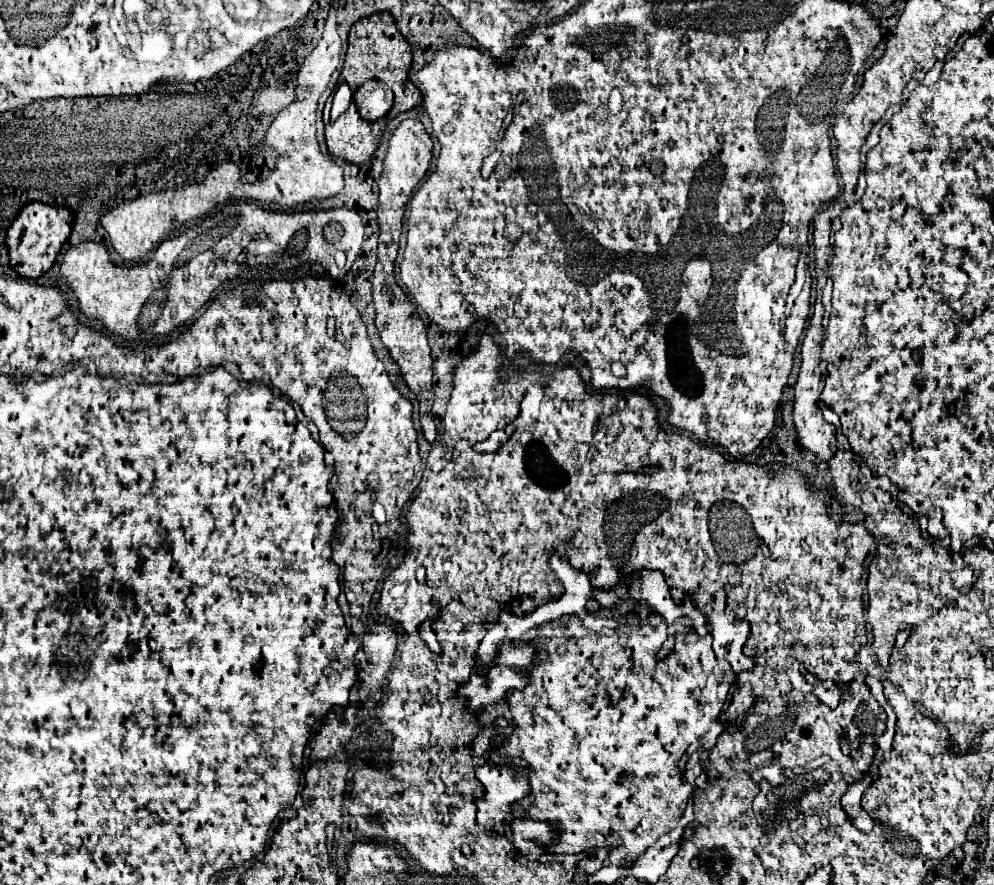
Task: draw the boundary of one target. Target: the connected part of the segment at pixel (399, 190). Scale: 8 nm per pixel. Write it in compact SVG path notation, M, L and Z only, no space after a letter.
M408 118L402 120L396 130L392 132L392 138L388 142L386 158L384 158L384 170L380 176L380 210L378 210L378 224L380 234L402 234L402 220L406 212L406 204L410 196L414 194L416 186L424 178L432 158L432 140L428 132L424 130L420 120Z

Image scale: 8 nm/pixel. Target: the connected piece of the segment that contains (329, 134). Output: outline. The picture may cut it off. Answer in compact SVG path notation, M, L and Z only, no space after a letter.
M332 96L324 106L324 126L326 126L326 144L334 158L342 158L352 164L366 162L374 150L378 148L380 140L372 140L368 136L368 122L360 118L356 106L350 104L344 114L340 114L334 122L328 116L332 106Z

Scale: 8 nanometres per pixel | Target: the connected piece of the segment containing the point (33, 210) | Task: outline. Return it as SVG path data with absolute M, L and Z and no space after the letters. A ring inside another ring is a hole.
M30 202L22 208L16 220L8 228L8 252L10 252L10 266L24 278L38 278L46 270L52 268L62 244L72 232L74 216L68 208L50 206L44 202Z

